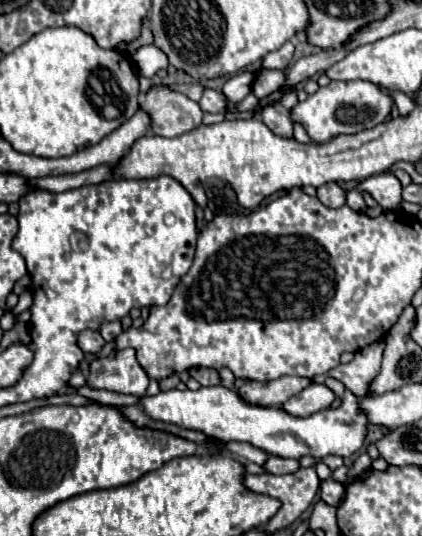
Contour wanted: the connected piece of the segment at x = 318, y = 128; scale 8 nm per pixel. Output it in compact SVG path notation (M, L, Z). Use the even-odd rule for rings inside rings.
M333 80L331 84L319 88L313 96L307 96L305 102L299 102L291 112L291 120L303 124L313 142L327 142L337 134L355 134L385 122L391 114L391 104L393 100L371 82Z

